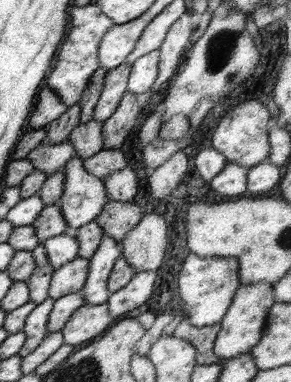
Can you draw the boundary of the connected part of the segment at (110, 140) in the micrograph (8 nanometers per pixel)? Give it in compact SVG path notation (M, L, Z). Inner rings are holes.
M126 90L116 111L102 123L105 148L119 149L121 147L127 135L136 125L141 109L136 94Z

